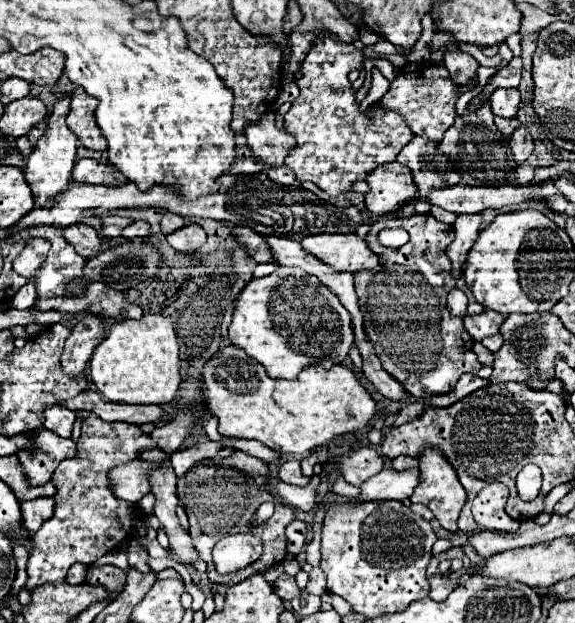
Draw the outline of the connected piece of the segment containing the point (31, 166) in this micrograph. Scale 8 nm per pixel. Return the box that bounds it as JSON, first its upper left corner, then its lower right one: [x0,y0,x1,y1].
[25,95,77,207]

